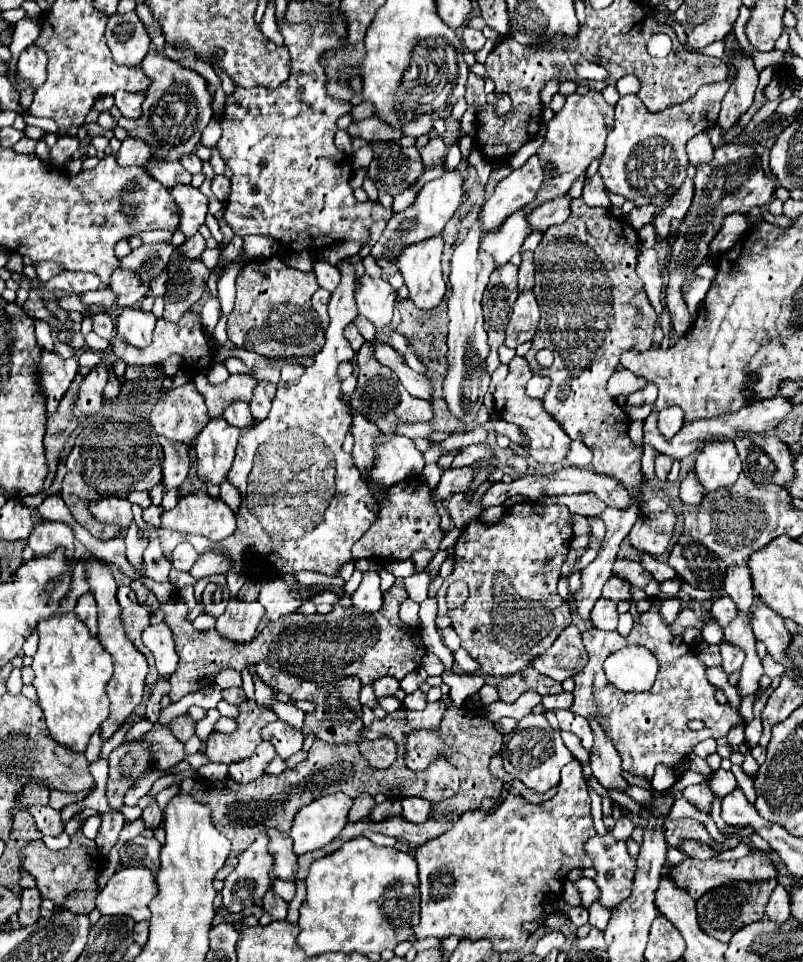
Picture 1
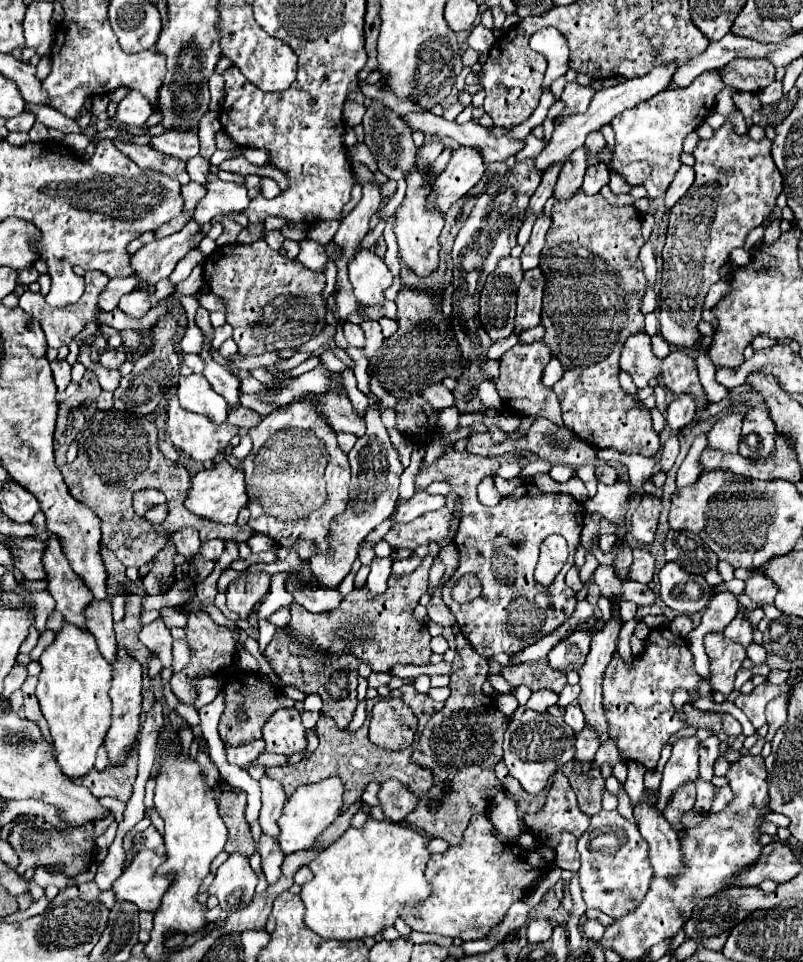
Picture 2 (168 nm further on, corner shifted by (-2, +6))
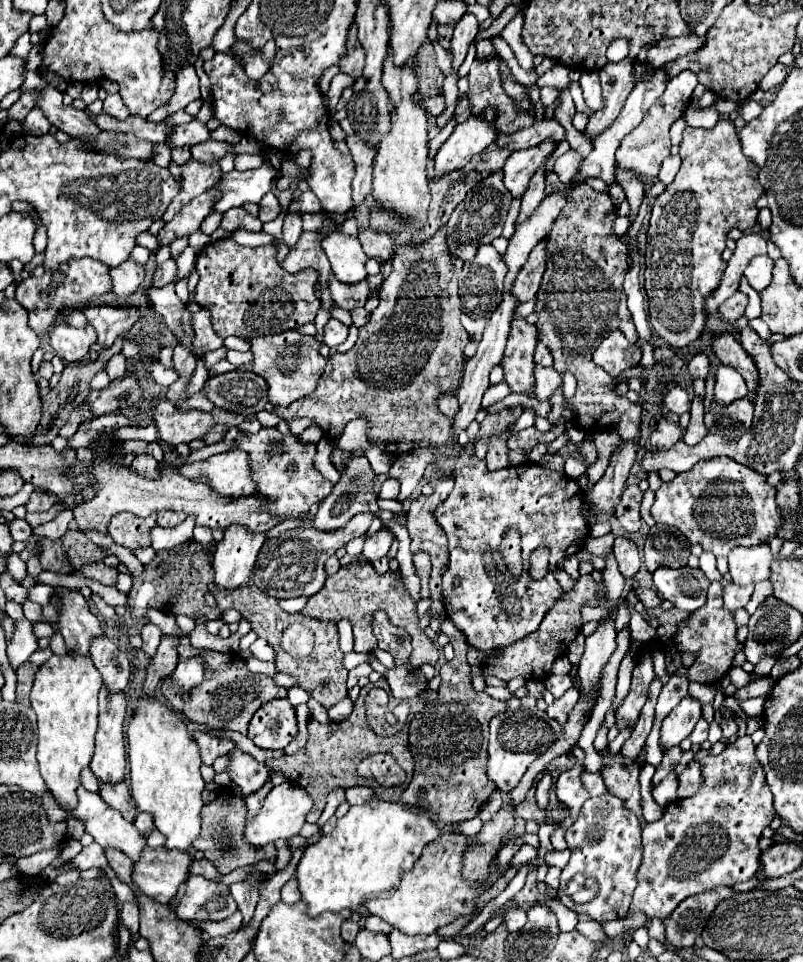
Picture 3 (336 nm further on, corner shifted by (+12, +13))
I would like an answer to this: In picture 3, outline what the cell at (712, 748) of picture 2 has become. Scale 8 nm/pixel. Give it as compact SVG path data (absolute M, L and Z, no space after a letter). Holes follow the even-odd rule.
M701 717L701 719L697 721L693 733L691 733L691 741L693 741L693 743L703 743L703 741L707 739L707 731L709 731L709 723Z

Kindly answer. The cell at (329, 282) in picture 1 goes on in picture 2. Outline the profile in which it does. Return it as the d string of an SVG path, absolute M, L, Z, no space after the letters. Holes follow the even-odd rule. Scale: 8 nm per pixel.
M303 240L301 242L301 252L299 252L297 260L303 266L307 266L309 270L315 270L315 272L323 272L325 264L329 262L325 246L321 246L321 244L313 242L313 240Z

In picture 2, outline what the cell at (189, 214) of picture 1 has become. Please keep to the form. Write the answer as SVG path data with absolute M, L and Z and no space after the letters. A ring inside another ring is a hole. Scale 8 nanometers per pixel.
M213 180L213 182L207 182L205 188L207 188L207 194L199 200L193 216L197 224L207 224L213 218L223 216L227 212L241 212L249 204L245 186Z

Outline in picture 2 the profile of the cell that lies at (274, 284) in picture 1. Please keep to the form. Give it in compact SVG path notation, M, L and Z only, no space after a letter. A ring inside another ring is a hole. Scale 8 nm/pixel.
M259 240L253 244L235 244L235 246L217 248L211 256L205 258L203 272L211 292L227 298L227 312L225 312L227 324L233 326L233 340L237 342L239 352L245 356L257 356L263 352L283 350L287 346L299 346L307 342L309 338L317 336L327 324L323 318L325 302L321 296L325 288L325 274L303 268L299 260L291 260L283 256L281 252L269 248L265 240Z

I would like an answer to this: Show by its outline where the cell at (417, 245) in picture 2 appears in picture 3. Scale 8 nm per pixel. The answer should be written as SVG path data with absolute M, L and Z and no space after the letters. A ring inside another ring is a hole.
M387 53L381 83L385 85L395 109L391 111L391 131L379 141L373 169L373 197L383 207L391 207L399 215L413 219L415 225L423 225L431 201L427 183L429 179L425 175L429 139L427 139L427 113L421 101L417 99L419 85L415 61L409 61L409 65L393 65L393 57L391 53Z

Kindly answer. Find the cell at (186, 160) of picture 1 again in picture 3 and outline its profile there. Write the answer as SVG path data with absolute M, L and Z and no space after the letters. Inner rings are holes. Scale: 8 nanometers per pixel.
M193 119L187 125L177 125L173 133L167 137L173 147L185 147L185 145L197 145L209 139L209 127L201 123L199 119Z

